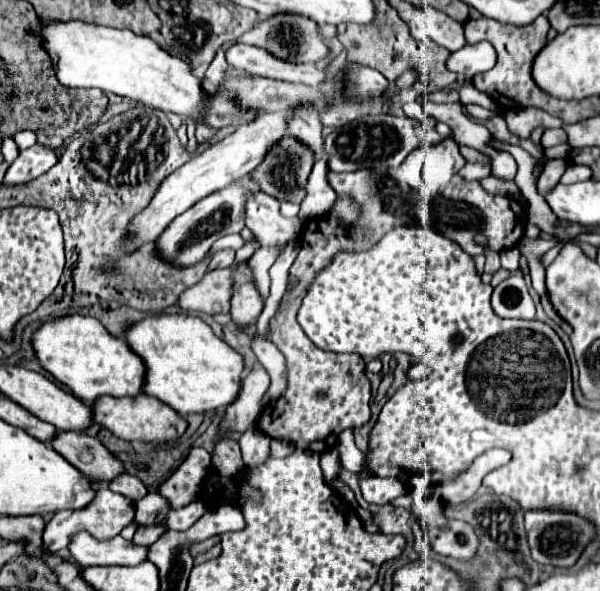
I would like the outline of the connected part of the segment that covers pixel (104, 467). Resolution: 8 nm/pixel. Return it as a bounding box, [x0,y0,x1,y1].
[52,433,124,485]

